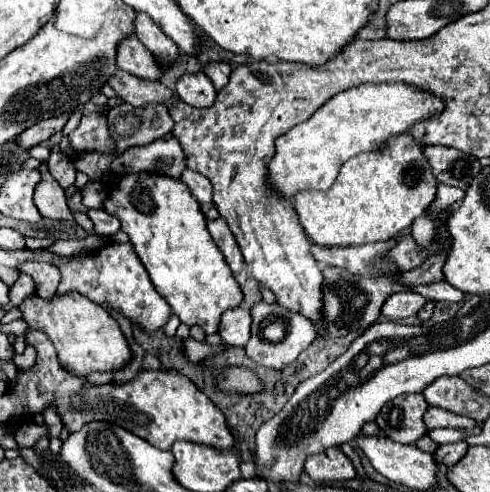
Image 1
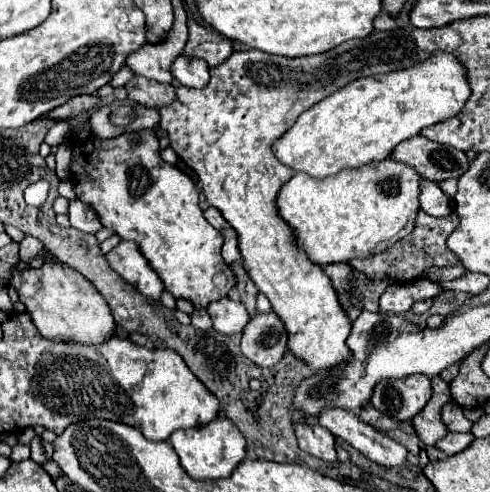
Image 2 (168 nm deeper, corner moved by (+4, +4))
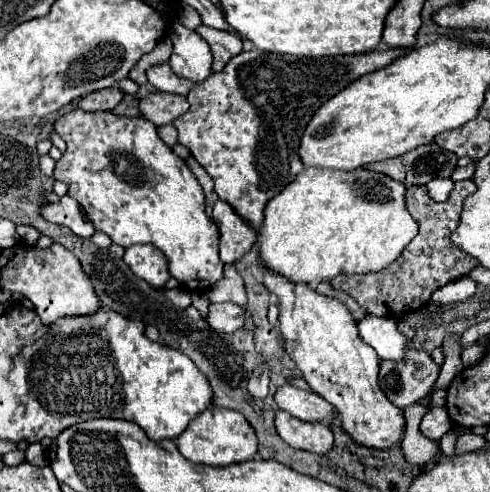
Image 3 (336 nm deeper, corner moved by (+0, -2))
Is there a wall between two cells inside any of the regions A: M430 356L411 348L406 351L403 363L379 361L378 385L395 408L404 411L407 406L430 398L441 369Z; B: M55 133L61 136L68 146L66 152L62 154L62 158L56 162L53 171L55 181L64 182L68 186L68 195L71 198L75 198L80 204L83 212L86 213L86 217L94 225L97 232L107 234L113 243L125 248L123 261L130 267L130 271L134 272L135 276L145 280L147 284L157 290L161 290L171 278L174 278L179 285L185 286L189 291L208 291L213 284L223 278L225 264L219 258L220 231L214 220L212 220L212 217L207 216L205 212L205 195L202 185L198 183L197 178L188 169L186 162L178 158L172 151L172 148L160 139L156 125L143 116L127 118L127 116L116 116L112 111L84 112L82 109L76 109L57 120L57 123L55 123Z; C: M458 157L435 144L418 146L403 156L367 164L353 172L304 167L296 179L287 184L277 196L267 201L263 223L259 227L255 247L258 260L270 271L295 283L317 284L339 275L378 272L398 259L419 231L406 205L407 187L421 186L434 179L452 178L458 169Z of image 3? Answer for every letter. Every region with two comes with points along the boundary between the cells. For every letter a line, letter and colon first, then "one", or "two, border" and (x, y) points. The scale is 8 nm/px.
A: one
B: two, border (125, 249), (135, 243), (153, 245), (164, 256), (167, 270), (171, 277)
C: two, border (363, 168), (388, 175), (407, 186)

